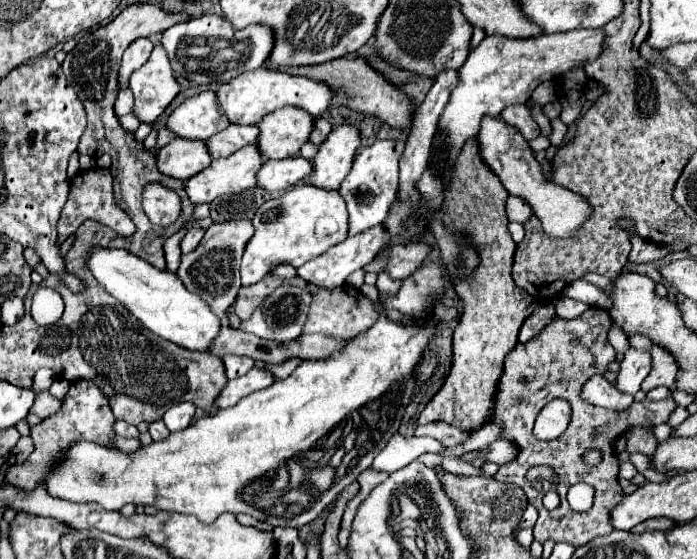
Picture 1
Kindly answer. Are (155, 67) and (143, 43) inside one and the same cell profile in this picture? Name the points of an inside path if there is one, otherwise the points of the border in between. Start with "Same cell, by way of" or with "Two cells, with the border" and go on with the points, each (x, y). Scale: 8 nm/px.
Two cells, with the border (128, 86), (130, 76), (137, 69), (139, 69), (139, 67), (142, 67), (147, 62), (147, 59), (151, 56), (151, 51), (154, 49), (154, 47)

